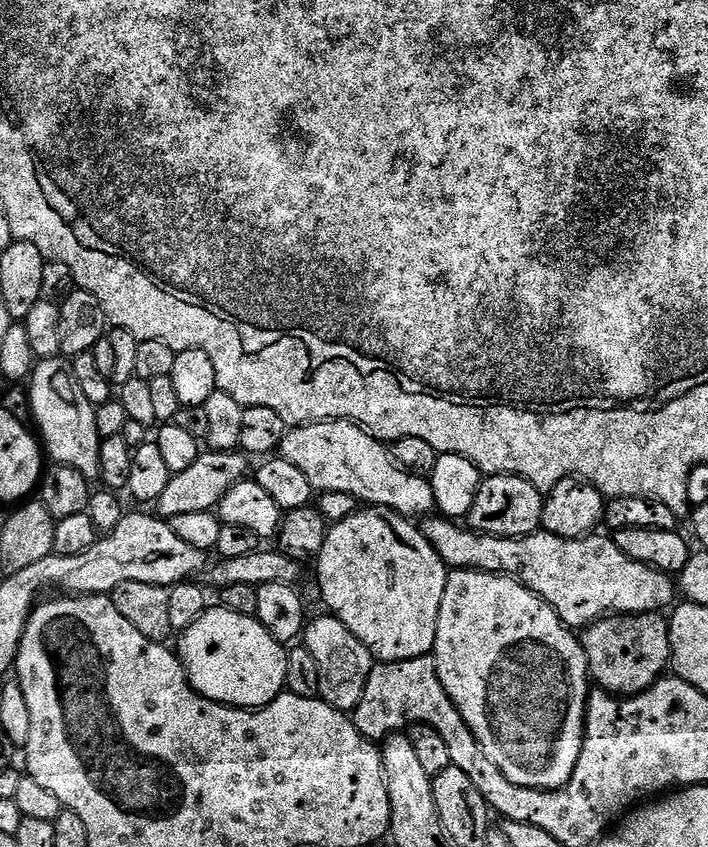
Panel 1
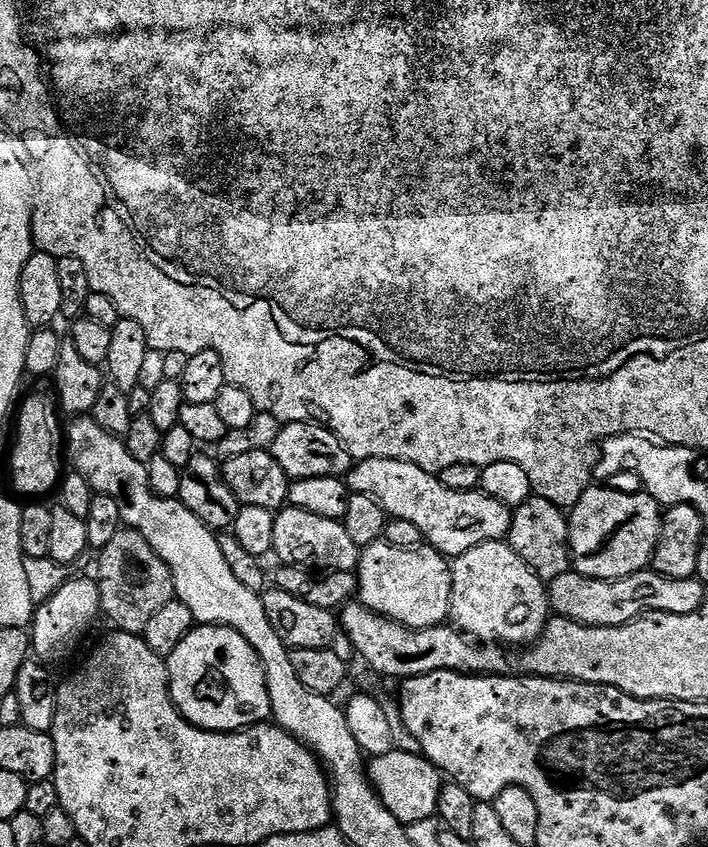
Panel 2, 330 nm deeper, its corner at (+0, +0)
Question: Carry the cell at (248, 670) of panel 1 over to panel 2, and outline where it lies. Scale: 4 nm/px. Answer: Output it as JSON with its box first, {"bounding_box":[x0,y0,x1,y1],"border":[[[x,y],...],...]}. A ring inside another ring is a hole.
{"bounding_box":[166,624,272,732],"border":[[[206,624],[192,629],[182,642],[178,642],[178,650],[166,657],[168,662],[168,688],[172,691],[172,701],[194,726],[206,729],[207,732],[238,732],[242,728],[251,728],[253,724],[265,723],[272,715],[270,694],[266,690],[264,665],[260,663],[258,654],[238,634],[235,628],[222,628],[218,624]]]}

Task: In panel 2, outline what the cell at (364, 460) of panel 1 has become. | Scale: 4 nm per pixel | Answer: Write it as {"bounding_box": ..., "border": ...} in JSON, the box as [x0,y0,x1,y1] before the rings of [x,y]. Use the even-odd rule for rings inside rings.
{"bounding_box":[346,458,513,558],"border":[[[394,458],[358,460],[349,470],[346,483],[349,493],[373,496],[391,519],[405,520],[418,526],[427,547],[449,558],[466,554],[466,550],[482,546],[482,542],[504,540],[510,530],[513,509],[498,502],[498,498],[490,498],[479,490],[450,490],[440,481],[439,475],[422,470],[410,462]]]}

